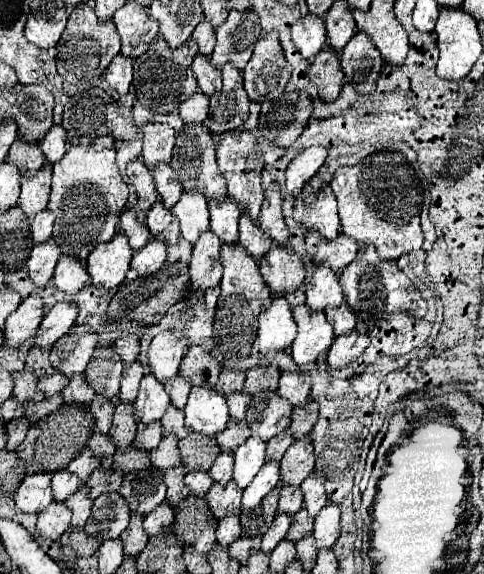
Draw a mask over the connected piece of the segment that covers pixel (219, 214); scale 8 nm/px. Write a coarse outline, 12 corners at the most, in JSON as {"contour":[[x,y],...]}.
{"contour":[[231,199],[211,201],[209,229],[237,243],[241,211]]}

